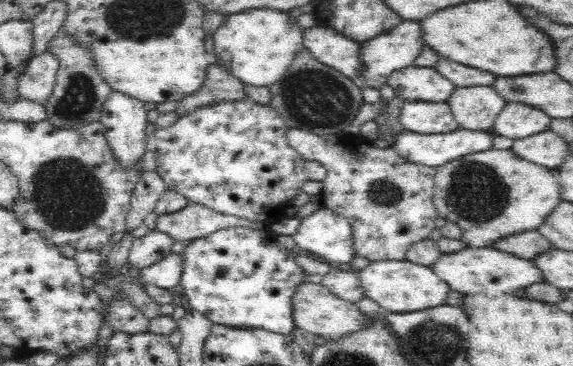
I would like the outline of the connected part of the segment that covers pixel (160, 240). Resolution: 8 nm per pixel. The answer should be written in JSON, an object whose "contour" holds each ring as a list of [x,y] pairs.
{"contour":[[[158,231],[132,239],[127,258],[132,273],[139,274],[141,269],[167,257],[171,253],[172,243],[174,240],[170,236]]]}

